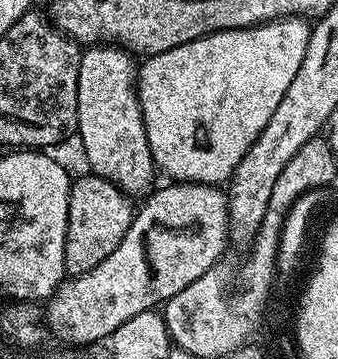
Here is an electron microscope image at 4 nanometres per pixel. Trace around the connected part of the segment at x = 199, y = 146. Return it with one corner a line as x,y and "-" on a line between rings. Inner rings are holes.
291,17
288,19
274,19
271,23
261,23
259,27
241,27
235,31
217,31
211,35
200,37
196,41
188,41
184,45
176,45
159,55
151,55
141,60
136,71
136,90
140,109
144,117
146,126
146,136
150,152
154,158
155,168
167,175
167,180
180,183
208,183
211,185
222,185
229,180
230,174
234,172
234,167
240,165
244,153
248,153
250,146
260,137
264,125
268,125
272,113
276,113
276,105
288,93
288,85
296,78
296,72
300,70
300,61
304,61
304,53
308,49
310,40
311,24
302,17

